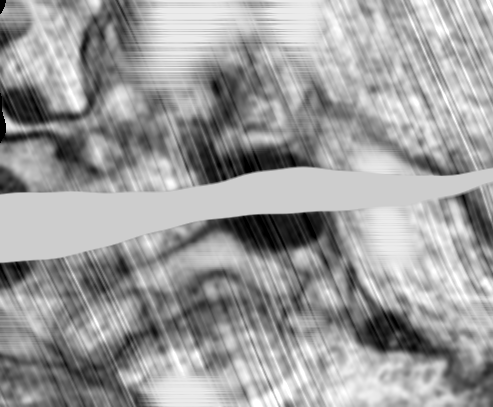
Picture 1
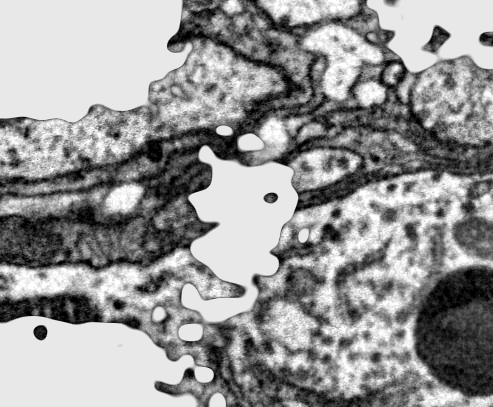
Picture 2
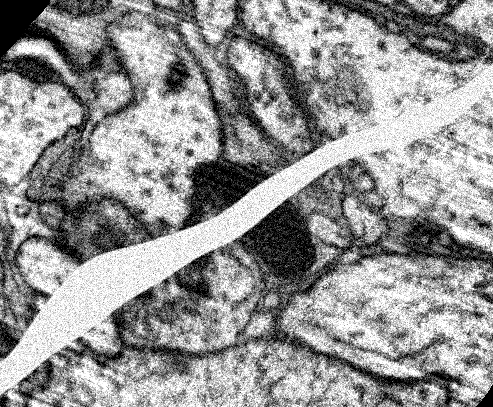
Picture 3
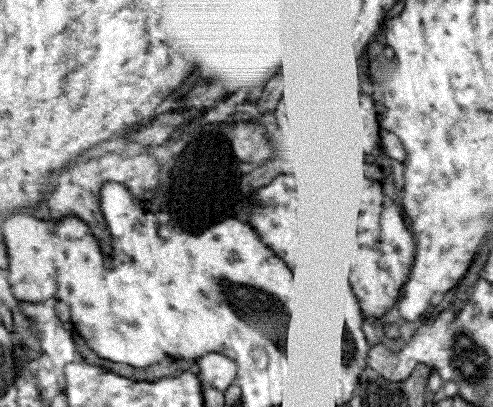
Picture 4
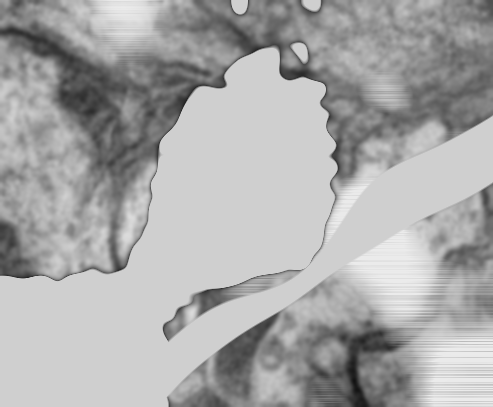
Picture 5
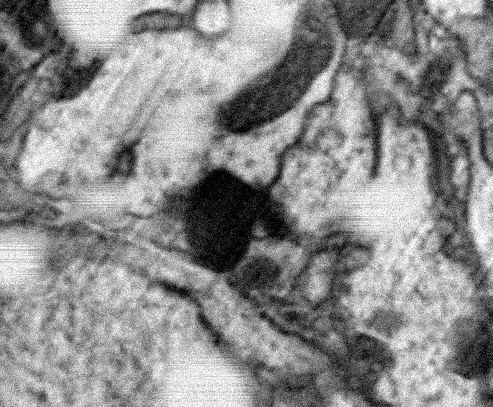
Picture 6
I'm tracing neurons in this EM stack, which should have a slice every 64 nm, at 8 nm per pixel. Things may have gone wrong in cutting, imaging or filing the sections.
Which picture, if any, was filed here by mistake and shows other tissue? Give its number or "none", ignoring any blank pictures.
2

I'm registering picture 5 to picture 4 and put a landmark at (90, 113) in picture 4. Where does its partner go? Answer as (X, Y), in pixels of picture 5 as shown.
(336, 56)

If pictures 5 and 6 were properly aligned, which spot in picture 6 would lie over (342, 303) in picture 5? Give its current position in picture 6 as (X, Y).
(187, 67)

